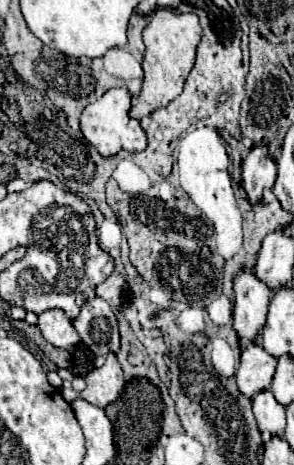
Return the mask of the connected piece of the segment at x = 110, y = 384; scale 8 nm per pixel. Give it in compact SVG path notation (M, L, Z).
M114 353L106 355L104 367L95 368L92 373L86 375L86 385L88 387L82 393L66 391L66 387L60 389L60 393L68 403L76 397L82 397L88 403L102 407L102 409L118 399L120 391L124 389L124 375L122 375L122 367Z

